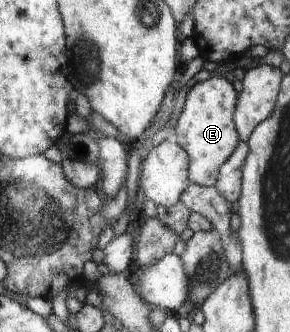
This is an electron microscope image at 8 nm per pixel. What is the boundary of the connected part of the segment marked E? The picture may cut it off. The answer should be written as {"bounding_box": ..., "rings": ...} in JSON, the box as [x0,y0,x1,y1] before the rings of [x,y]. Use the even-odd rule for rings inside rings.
{"bounding_box":[174,77,240,187],"rings":[[[211,77],[197,83],[187,93],[184,107],[176,124],[174,139],[190,156],[192,183],[211,187],[218,183],[219,168],[231,158],[240,144],[239,131],[235,127],[235,108],[238,96],[227,79]]]}

